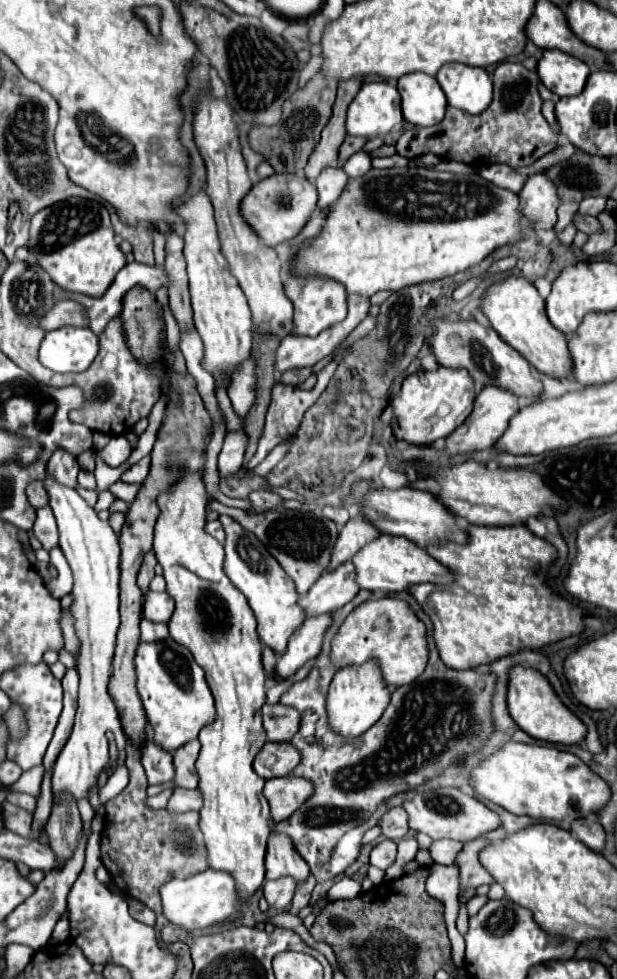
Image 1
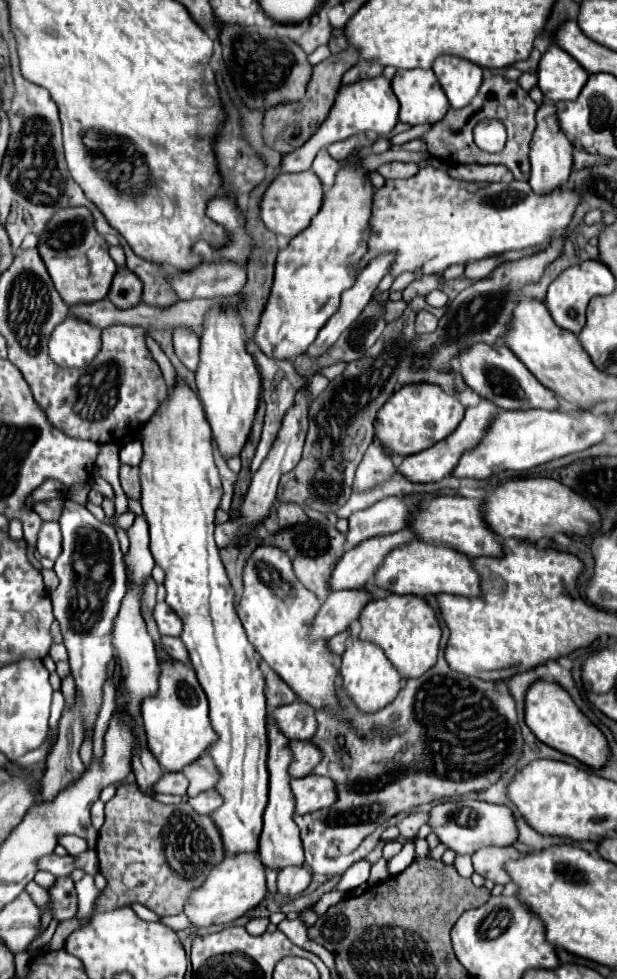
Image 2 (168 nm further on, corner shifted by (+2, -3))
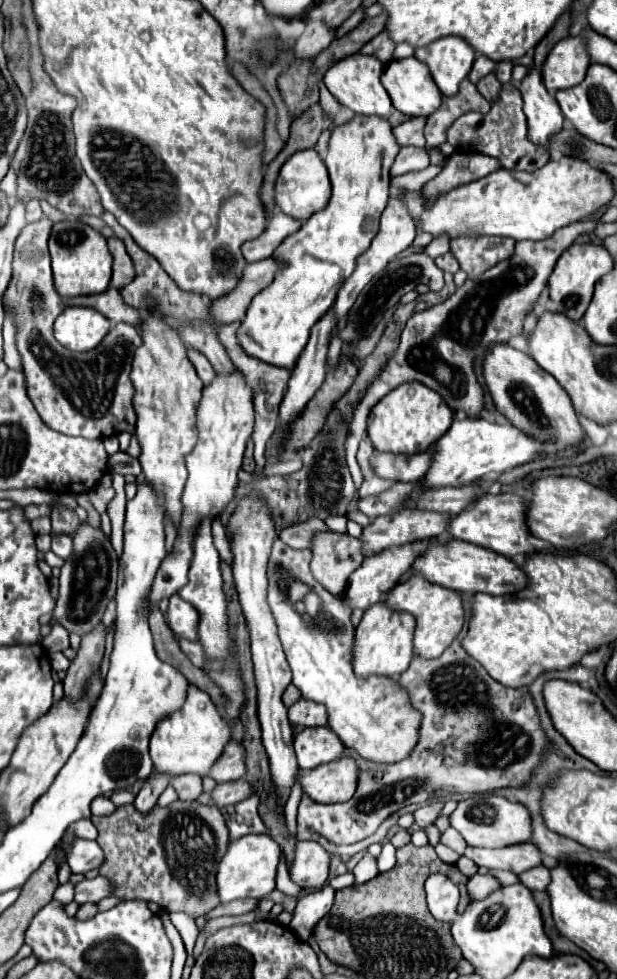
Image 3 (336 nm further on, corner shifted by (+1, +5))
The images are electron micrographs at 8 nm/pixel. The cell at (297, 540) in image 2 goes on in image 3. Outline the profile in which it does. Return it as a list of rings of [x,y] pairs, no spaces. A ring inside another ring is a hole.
[[[331,530],[319,532],[311,544],[313,578],[333,596],[339,596],[349,574],[361,566],[361,542],[349,534],[337,534]]]

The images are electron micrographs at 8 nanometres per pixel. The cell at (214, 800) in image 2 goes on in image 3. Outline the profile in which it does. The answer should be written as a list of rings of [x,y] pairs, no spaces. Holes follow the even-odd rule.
[[[239,778],[239,780],[233,780],[233,782],[217,784],[211,792],[211,798],[213,798],[217,808],[225,808],[229,804],[237,804],[237,802],[245,800],[249,794],[253,794],[251,786],[243,778]]]

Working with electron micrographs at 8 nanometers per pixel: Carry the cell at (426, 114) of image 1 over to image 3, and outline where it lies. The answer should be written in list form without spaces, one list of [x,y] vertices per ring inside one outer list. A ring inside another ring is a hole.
[[[415,56],[403,58],[403,60],[393,60],[391,64],[387,64],[385,72],[381,76],[381,82],[383,82],[387,94],[391,96],[393,106],[405,116],[429,116],[441,104],[441,96],[443,96],[441,90],[433,82],[429,68],[423,66],[423,62],[417,60]]]

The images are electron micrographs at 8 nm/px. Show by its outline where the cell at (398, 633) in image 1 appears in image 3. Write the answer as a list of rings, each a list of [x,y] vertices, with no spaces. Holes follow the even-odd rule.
[[[411,576],[407,582],[399,582],[393,590],[389,590],[385,596],[385,606],[393,612],[413,614],[417,622],[413,648],[415,648],[415,654],[421,658],[431,660],[441,656],[443,650],[453,642],[453,638],[459,634],[463,626],[463,604],[461,604],[459,592],[431,584],[421,576]]]

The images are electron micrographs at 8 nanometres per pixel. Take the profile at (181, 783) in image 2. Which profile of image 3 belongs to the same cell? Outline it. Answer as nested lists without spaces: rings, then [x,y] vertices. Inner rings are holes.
[[[181,774],[171,778],[171,786],[177,790],[179,800],[197,800],[203,792],[201,788],[201,776],[197,774]]]

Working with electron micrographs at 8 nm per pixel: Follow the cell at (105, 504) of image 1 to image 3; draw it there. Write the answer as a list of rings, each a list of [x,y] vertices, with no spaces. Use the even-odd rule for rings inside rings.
[[[109,288],[107,292],[101,292],[101,294],[95,294],[95,296],[77,296],[77,298],[71,298],[67,300],[69,306],[89,306],[89,308],[95,308],[99,310],[105,318],[109,318],[113,324],[117,322],[125,322],[125,324],[131,324],[139,330],[141,322],[143,322],[143,316],[139,310],[127,306],[119,294],[119,290],[115,288]]]

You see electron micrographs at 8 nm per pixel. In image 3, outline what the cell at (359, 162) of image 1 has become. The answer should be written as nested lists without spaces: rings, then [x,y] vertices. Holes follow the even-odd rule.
[[[415,116],[415,118],[405,120],[397,128],[393,128],[393,136],[399,146],[425,146],[423,126],[425,126],[425,118]]]

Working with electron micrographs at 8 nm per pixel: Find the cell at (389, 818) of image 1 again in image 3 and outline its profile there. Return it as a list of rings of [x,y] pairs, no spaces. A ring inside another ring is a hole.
[[[433,802],[433,804],[427,804],[427,806],[419,808],[419,810],[415,810],[415,812],[413,812],[415,824],[417,824],[419,828],[425,828],[425,826],[433,824],[433,822],[437,820],[441,808],[443,808],[443,802]]]

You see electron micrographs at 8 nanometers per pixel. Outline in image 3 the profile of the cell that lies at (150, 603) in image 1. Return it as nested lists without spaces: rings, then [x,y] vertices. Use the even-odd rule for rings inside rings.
[[[177,594],[169,598],[169,606],[167,606],[165,618],[167,618],[169,628],[177,636],[187,638],[187,640],[197,640],[199,614],[197,614],[197,610],[189,602],[181,600]]]

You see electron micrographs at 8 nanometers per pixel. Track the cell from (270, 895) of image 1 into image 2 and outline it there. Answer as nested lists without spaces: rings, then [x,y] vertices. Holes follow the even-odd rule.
[[[286,866],[278,874],[278,892],[282,896],[298,896],[312,882],[312,872],[306,866]]]

